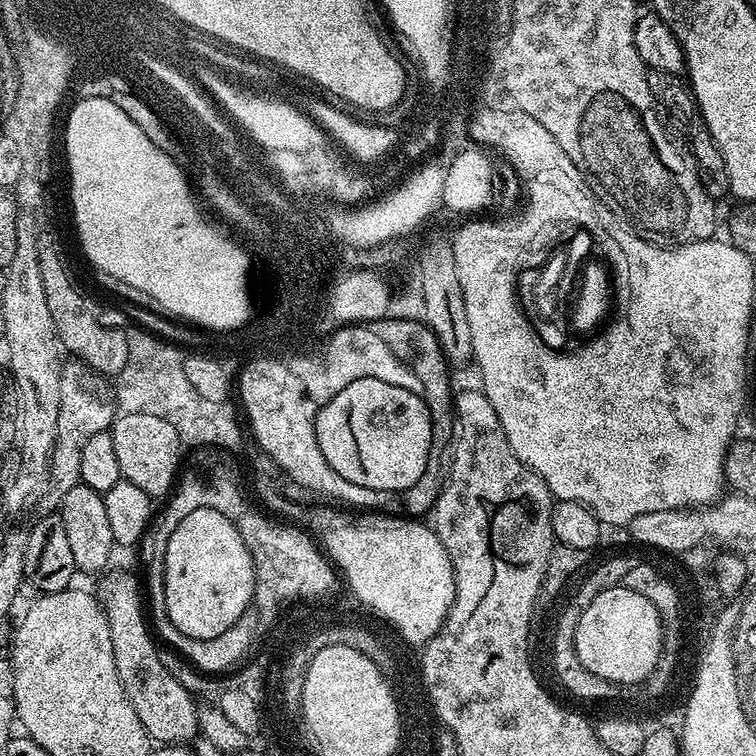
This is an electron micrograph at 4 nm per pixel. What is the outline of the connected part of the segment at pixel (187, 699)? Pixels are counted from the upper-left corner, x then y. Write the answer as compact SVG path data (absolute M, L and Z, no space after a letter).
M111 572L103 577L105 580L100 584L98 596L110 626L114 670L118 670L118 678L122 682L126 698L130 706L134 706L138 722L142 722L146 734L153 742L157 745L187 745L192 742L188 740L197 738L200 731L198 705L192 701L195 700L193 693L188 692L158 659L158 640L150 631L150 620L146 615L146 604L142 599L142 588L138 580L136 585L136 580L130 573Z

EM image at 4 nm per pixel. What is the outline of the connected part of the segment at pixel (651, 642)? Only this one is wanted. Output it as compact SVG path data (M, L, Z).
M621 586L602 590L602 594L582 610L574 646L578 662L582 662L590 674L598 674L598 678L606 678L621 686L643 685L661 663L664 639L666 633L658 610L654 610L646 598L634 594L634 590Z

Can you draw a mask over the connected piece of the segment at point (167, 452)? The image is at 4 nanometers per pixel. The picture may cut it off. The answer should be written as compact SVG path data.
M128 410L113 419L110 431L114 438L115 457L118 458L121 477L134 482L138 490L146 490L148 496L167 497L182 471L182 445L177 430L157 415L138 414L135 410Z

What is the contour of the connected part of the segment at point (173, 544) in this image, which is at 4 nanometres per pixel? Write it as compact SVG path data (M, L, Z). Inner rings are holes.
M209 508L186 514L174 526L170 542L166 542L166 611L171 622L182 634L194 639L225 633L253 607L257 571L242 534L226 514Z

